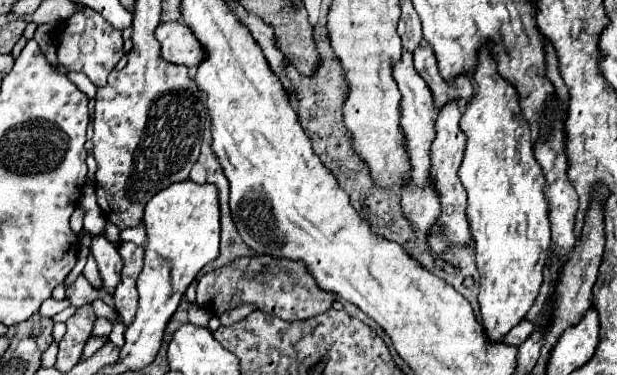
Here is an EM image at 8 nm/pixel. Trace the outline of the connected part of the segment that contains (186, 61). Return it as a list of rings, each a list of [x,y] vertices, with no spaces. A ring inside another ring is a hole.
[[[161,23],[155,29],[155,37],[161,43],[161,57],[165,61],[185,67],[197,67],[203,61],[203,45],[185,23]]]

